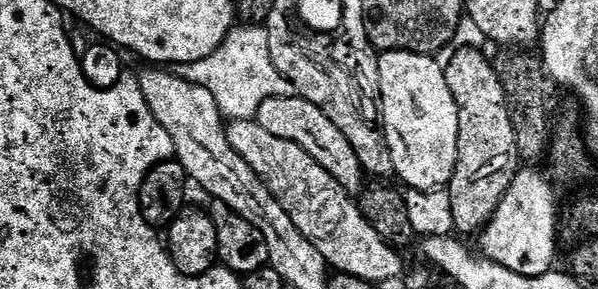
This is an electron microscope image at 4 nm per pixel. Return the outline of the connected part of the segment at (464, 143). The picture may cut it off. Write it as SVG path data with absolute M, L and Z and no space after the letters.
M457 48L454 51L454 56L450 58L449 64L444 65L445 77L447 78L447 86L451 86L451 94L455 98L455 102L459 106L459 158L455 166L455 174L449 179L447 191L451 198L451 214L453 215L453 226L458 233L473 232L473 234L480 233L481 229L489 223L490 218L495 214L495 210L499 206L499 202L507 194L507 190L511 186L513 177L519 171L519 157L517 155L517 147L515 146L515 130L511 130L512 116L509 115L509 106L505 102L505 91L497 77L497 69L492 59L488 60L484 55L484 51L476 48Z

